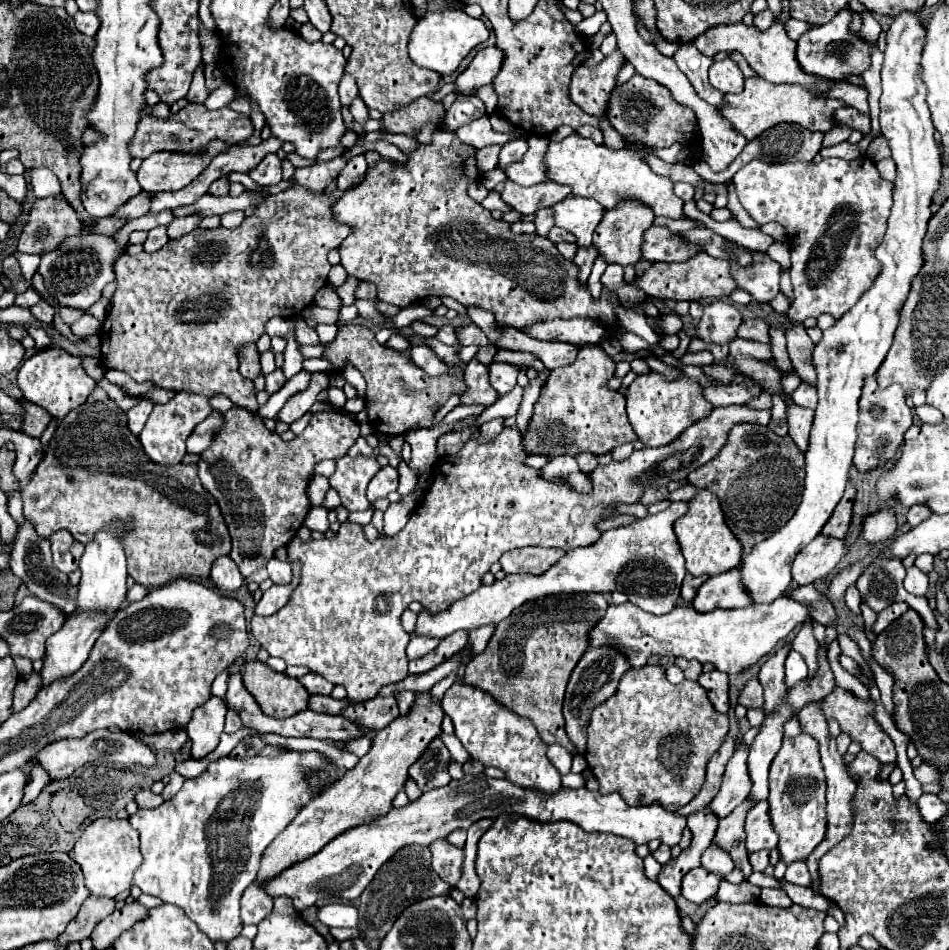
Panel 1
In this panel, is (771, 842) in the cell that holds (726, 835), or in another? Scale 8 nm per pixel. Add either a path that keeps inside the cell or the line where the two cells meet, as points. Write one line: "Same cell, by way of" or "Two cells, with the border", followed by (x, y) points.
Two cells, with the border (750, 853), (747, 850), (746, 845), (745, 824), (749, 810), (751, 810), (751, 808), (753, 808), (753, 806), (756, 803)

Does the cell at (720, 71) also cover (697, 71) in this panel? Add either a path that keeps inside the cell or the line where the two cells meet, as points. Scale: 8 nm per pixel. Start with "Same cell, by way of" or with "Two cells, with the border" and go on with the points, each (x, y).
Two cells, with the border (714, 63), (709, 68), (708, 79), (711, 83), (711, 86), (714, 86), (715, 88), (717, 88), (717, 90), (720, 90), (724, 95)

